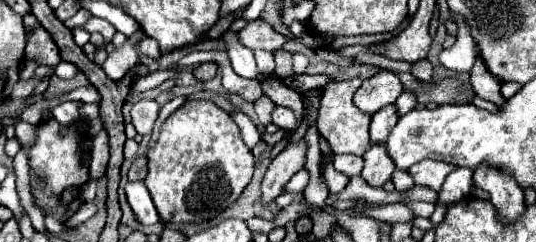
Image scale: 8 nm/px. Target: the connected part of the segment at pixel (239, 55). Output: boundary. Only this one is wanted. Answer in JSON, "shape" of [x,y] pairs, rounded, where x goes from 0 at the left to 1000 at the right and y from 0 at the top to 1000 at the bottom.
{"shape":[[[422,128],[418,136],[418,178],[422,178],[425,236],[433,252],[437,293],[448,318],[459,318],[459,326],[481,326],[481,293],[478,293],[478,252],[474,252],[470,202],[451,186],[451,169],[444,153],[444,128]]]}

